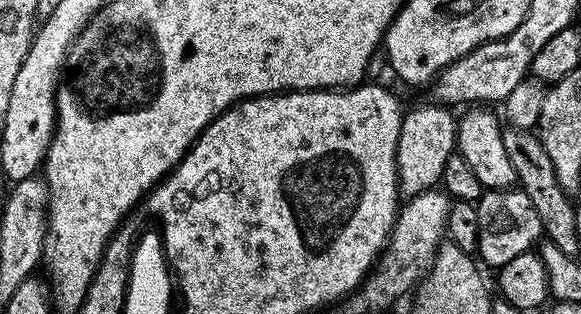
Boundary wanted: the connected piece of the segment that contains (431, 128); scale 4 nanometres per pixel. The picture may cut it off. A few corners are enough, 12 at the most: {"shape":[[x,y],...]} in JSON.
{"shape":[[448,107],[408,111],[396,154],[407,198],[434,189],[456,151]]}

